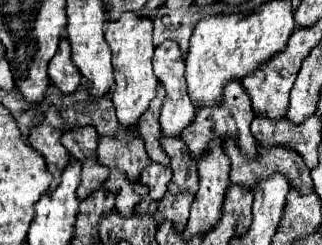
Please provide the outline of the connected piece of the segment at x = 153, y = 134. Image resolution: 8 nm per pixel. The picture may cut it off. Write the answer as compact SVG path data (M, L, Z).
M146 111L138 123L138 135L142 137L142 141L146 143L146 151L150 155L150 159L154 163L164 163L168 165L168 155L164 155L162 147L160 147L160 125L158 125L158 119L154 117L152 111Z

